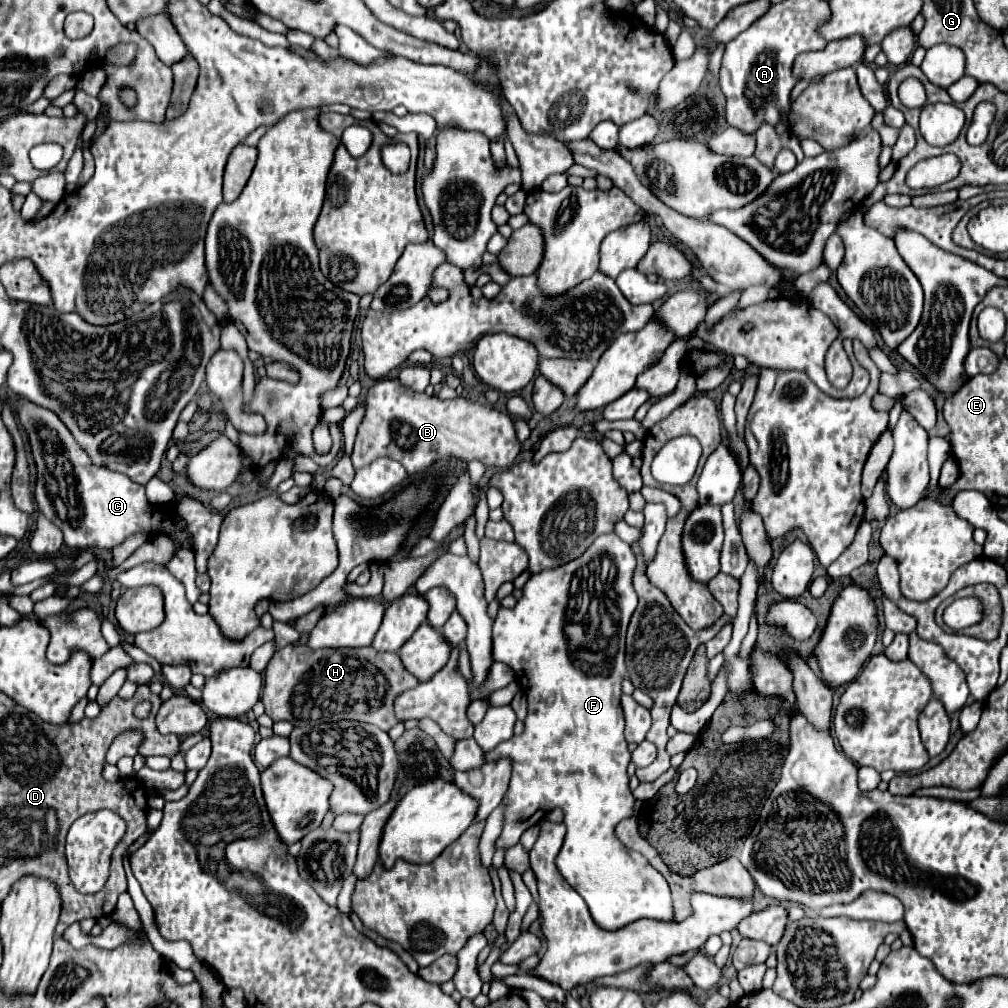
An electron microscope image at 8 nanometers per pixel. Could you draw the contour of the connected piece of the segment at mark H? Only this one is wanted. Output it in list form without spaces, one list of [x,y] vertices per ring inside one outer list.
[[[304,645],[298,647],[284,647],[274,653],[266,667],[264,677],[264,691],[262,691],[262,703],[266,707],[266,715],[272,721],[290,721],[296,727],[304,725],[318,725],[318,723],[330,723],[330,721],[362,721],[372,723],[380,727],[382,731],[390,731],[396,725],[396,717],[392,711],[392,701],[398,693],[416,687],[420,681],[402,667],[402,661],[396,653],[378,653],[374,647],[360,647],[360,649],[320,649],[310,651]]]

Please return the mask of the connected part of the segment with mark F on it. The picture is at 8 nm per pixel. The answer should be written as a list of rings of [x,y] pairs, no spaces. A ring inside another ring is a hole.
[[[616,533],[600,535],[582,557],[562,567],[530,575],[522,589],[522,599],[516,603],[514,609],[504,609],[500,605],[500,599],[496,597],[498,617],[492,627],[492,659],[502,661],[514,669],[516,679],[528,699],[528,717],[524,721],[526,731],[486,753],[486,761],[494,761],[500,757],[512,759],[512,779],[504,797],[504,803],[508,803],[506,821],[496,847],[516,845],[524,831],[543,818],[543,813],[556,807],[562,809],[568,833],[564,837],[562,851],[558,853],[556,867],[562,877],[582,895],[596,925],[606,931],[618,931],[626,923],[644,917],[672,921],[672,899],[666,879],[642,855],[626,849],[614,835],[618,823],[635,813],[634,795],[628,787],[630,777],[626,773],[630,751],[624,739],[624,713],[620,707],[622,679],[626,677],[624,637],[628,621],[638,603],[636,591],[632,587],[634,567],[634,553],[622,539],[618,539]],[[576,573],[588,577],[582,589],[588,587],[592,589],[592,593],[586,595],[586,599],[590,601],[588,609],[576,621],[578,633],[570,633],[572,617],[568,619],[566,615],[572,597],[570,587]]]

